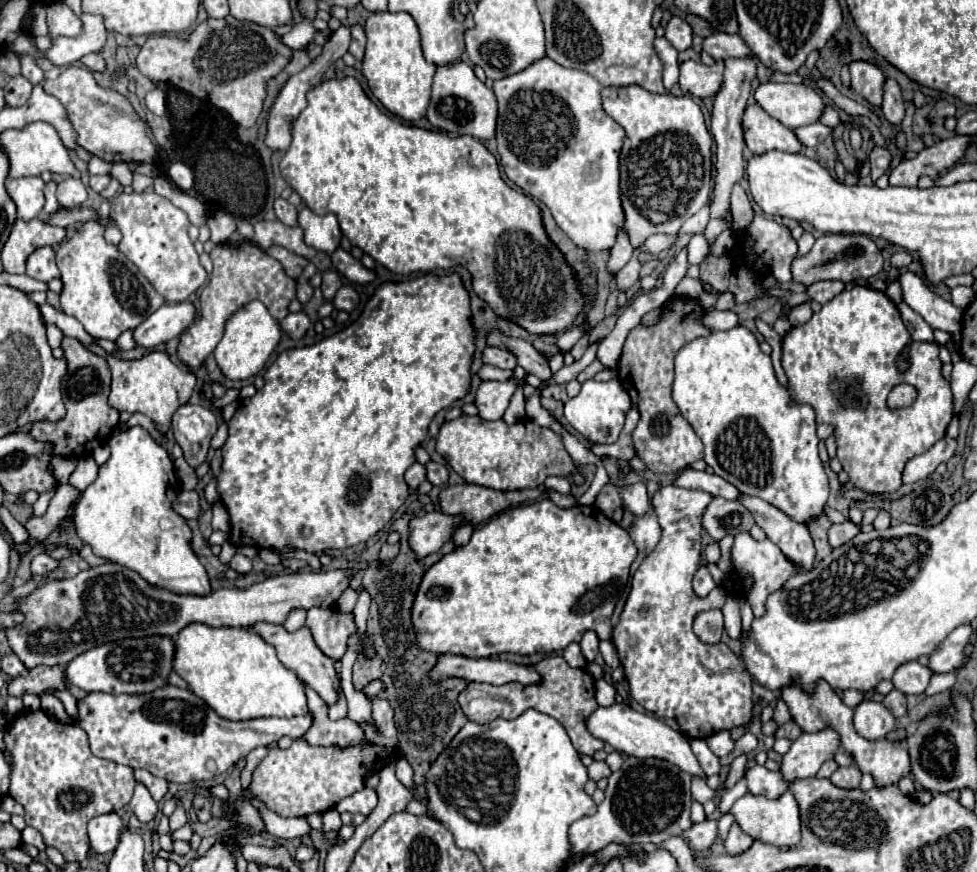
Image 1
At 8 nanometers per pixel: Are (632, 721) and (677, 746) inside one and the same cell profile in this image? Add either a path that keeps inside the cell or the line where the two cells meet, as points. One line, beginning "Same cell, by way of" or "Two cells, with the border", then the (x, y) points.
Same cell, by way of (665, 743)

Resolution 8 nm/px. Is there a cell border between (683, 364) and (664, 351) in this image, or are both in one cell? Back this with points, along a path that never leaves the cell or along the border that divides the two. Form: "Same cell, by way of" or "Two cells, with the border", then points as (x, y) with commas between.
Two cells, with the border (676, 403), (674, 403), (671, 396), (675, 375), (674, 359), (676, 353), (684, 345), (696, 339), (696, 337), (709, 334)

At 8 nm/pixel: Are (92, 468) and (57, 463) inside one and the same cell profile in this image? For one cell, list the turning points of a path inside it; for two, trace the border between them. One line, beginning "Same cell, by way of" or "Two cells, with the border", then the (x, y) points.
Two cells, with the border (68, 484), (70, 475), (74, 472), (74, 469), (77, 467), (77, 458)

